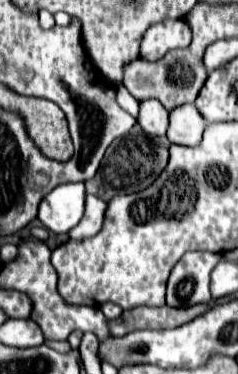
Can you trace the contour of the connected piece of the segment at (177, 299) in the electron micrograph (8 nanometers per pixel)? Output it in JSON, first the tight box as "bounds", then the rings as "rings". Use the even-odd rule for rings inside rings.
{"bounds":[167,252,219,306],"rings":[[[187,252],[173,268],[167,282],[169,306],[193,306],[199,302],[211,302],[209,274],[215,268],[219,254]]]}

